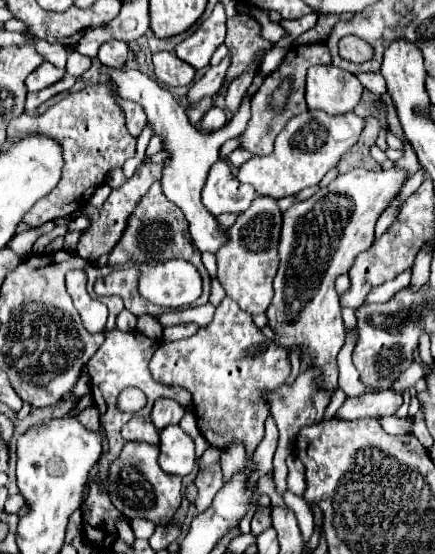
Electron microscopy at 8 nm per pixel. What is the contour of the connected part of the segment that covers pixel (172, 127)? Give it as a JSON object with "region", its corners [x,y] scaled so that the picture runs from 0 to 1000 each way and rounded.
{"region":[[[234,119],[234,130],[253,134],[253,144],[267,148],[267,170],[276,177],[308,181],[331,195],[331,202],[340,209],[340,227],[349,231],[354,245],[363,245],[372,253],[377,274],[386,274],[386,289],[377,292],[377,307],[372,307],[372,343],[377,343],[382,357],[391,365],[400,365],[423,383],[428,397],[437,401],[437,426],[441,426],[446,444],[460,455],[497,458],[497,451],[506,451],[506,444],[515,444],[515,437],[524,437],[524,419],[515,412],[506,412],[492,386],[478,386],[478,379],[469,379],[460,347],[478,321],[483,300],[501,289],[506,264],[524,249],[538,249],[561,238],[561,227],[570,224],[570,213],[575,213],[575,173],[561,177],[552,202],[543,202],[543,209],[529,217],[524,227],[474,242],[474,238],[455,235],[451,227],[441,227],[428,209],[428,199],[400,181],[400,173],[386,162],[377,162],[372,155],[363,155],[363,148],[345,144],[336,134],[326,134],[317,126],[262,126],[248,119]]]}

